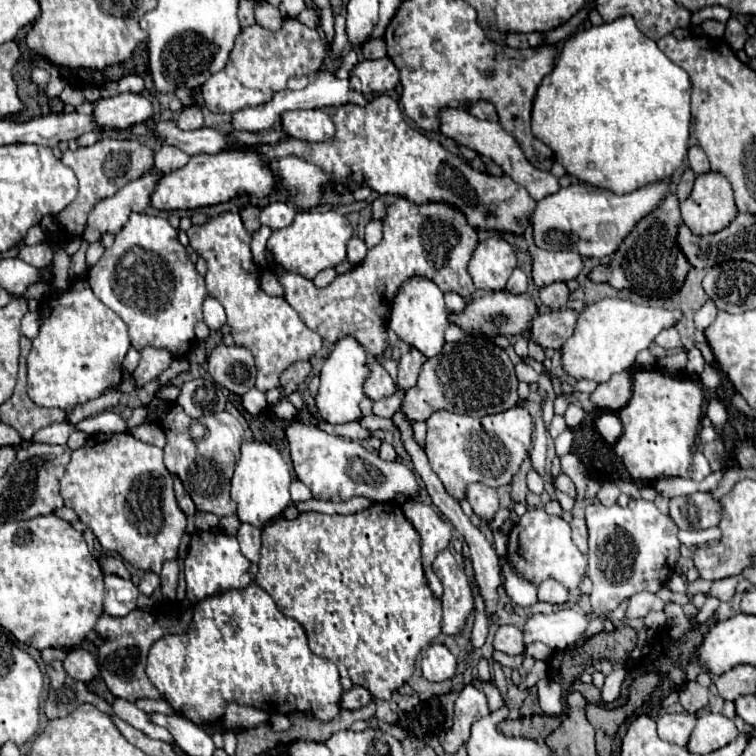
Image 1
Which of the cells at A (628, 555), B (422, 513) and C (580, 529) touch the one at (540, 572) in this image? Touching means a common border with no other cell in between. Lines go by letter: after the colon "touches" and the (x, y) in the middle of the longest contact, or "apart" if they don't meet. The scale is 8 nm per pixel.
A: touches (587, 564)
B: apart
C: touches (572, 539)

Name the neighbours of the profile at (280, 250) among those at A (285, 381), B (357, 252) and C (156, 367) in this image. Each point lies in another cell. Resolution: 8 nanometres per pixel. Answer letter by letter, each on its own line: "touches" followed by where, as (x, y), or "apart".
A: apart
B: touches (346, 245)
C: apart

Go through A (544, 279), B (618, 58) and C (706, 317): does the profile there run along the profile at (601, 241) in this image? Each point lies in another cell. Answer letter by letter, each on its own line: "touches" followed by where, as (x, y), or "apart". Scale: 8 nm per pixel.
A: touches (550, 249)
B: touches (627, 192)
C: apart

